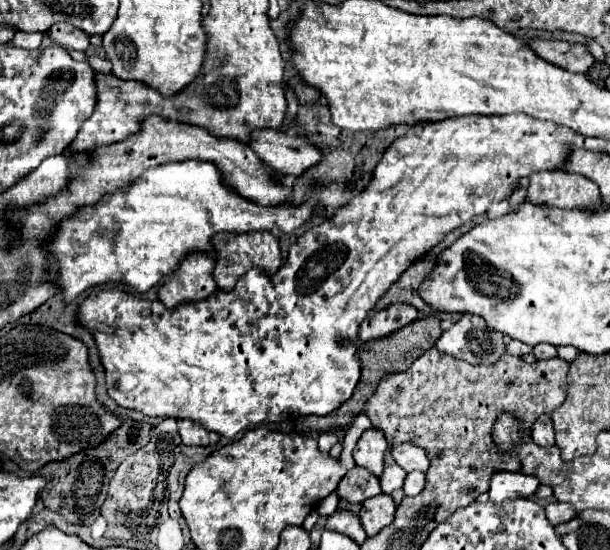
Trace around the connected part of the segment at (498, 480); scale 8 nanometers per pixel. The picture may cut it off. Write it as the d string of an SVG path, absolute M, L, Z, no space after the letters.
M496 470L490 478L490 500L500 504L506 498L516 498L516 496L532 496L538 488L538 478L524 474L524 472L510 472L510 470Z

